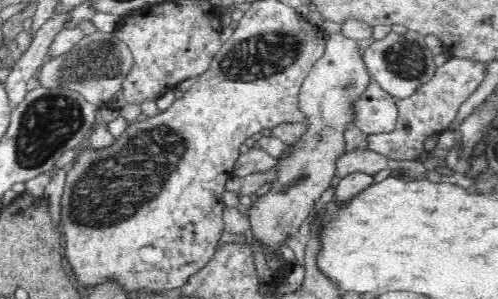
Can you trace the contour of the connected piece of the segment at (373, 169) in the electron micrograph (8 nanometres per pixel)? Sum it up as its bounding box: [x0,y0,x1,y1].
[334,146,429,178]

